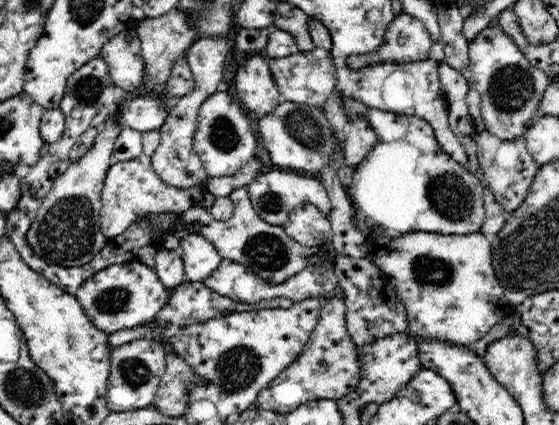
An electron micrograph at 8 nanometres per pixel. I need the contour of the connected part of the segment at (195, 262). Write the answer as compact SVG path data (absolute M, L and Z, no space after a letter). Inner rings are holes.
M196 233L182 238L178 251L183 259L186 280L190 282L204 281L223 260L212 242Z

